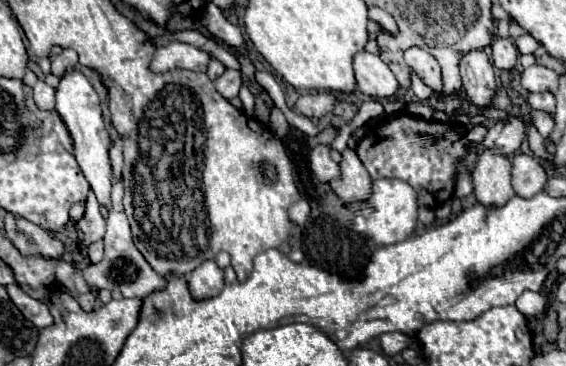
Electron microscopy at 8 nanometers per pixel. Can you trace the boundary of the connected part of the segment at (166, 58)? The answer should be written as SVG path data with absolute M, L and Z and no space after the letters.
M170 42L166 46L156 48L154 58L150 62L150 70L154 74L164 74L174 68L182 70L194 70L194 72L206 72L210 56L190 44L180 44L180 42Z

